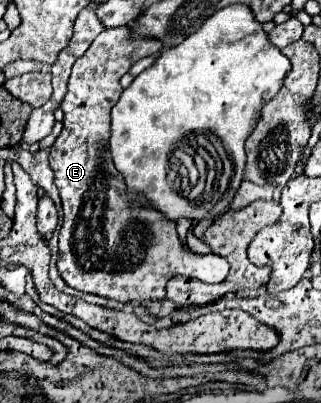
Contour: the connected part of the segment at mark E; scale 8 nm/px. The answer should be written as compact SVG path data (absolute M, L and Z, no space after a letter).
M129 26L107 28L93 40L89 52L77 58L69 78L69 90L61 102L65 112L63 130L49 152L49 162L55 172L55 184L61 192L63 202L63 224L59 228L59 260L57 268L61 278L83 292L93 292L99 296L115 298L119 302L165 298L165 284L175 274L189 278L199 278L203 282L221 282L229 272L229 263L215 254L195 254L187 244L181 244L177 228L159 210L145 202L139 194L133 194L125 186L125 178L115 168L109 152L109 130L111 130L111 108L117 104L123 88L119 78L141 58L155 56L161 50L161 40L157 38L133 38Z

